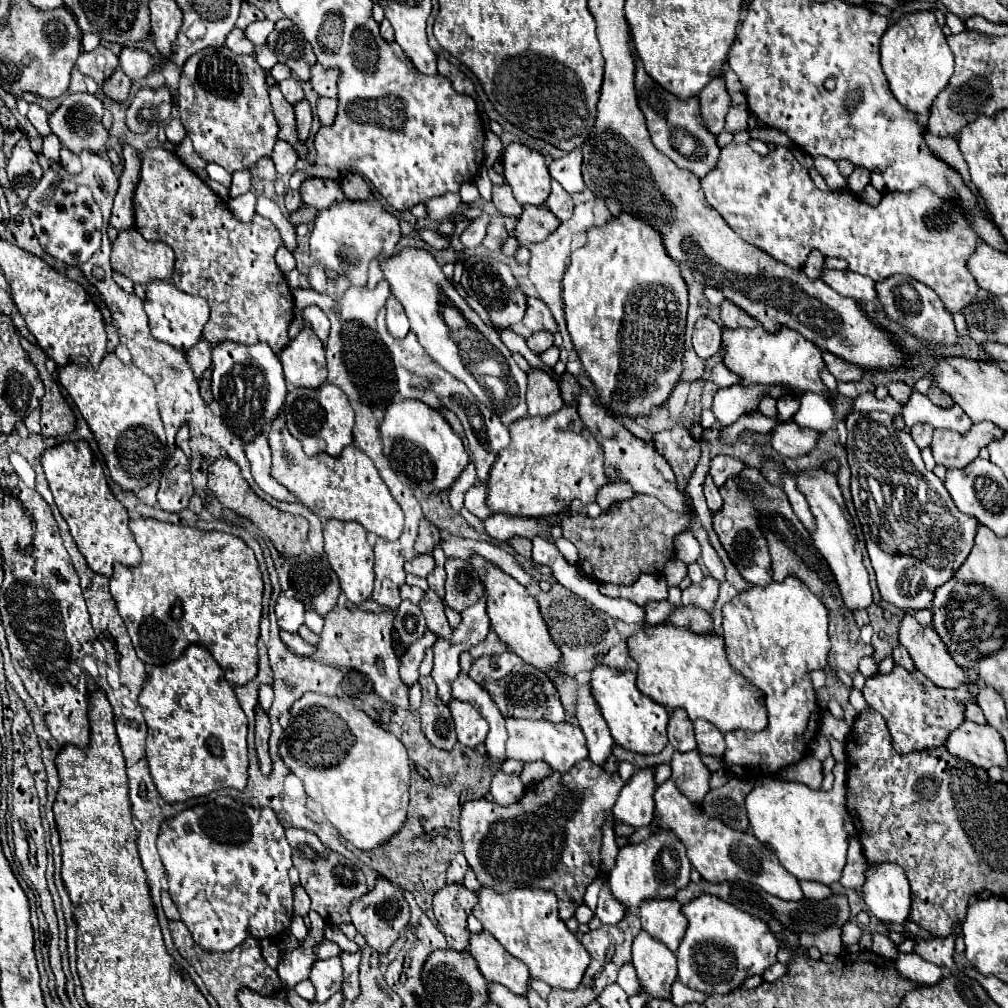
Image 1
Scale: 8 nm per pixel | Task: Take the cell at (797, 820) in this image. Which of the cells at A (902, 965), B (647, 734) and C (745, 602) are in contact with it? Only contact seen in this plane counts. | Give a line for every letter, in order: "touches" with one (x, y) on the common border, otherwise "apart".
A: apart
B: apart
C: touches (763, 777)

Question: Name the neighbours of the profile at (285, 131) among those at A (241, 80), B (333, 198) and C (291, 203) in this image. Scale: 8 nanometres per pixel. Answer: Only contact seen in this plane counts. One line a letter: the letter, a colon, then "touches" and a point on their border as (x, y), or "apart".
A: touches (273, 112)
B: apart
C: apart

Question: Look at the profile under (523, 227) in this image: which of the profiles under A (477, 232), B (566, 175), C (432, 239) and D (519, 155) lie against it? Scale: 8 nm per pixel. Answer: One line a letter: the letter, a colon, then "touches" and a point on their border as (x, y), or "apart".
A: apart
B: apart
C: apart
D: touches (533, 204)

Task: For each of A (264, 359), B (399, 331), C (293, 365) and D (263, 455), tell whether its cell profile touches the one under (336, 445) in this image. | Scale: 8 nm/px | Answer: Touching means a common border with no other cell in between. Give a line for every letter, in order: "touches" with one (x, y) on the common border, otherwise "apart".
A: touches (285, 399)
B: apart
C: touches (307, 387)
D: apart

